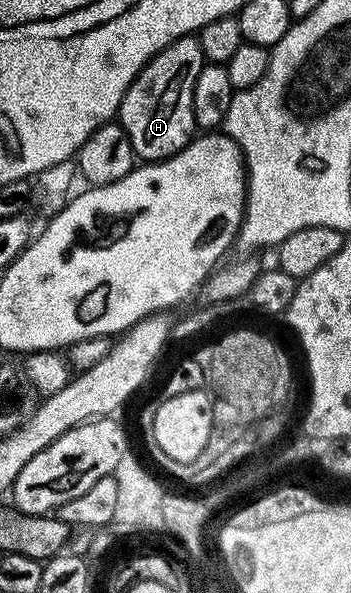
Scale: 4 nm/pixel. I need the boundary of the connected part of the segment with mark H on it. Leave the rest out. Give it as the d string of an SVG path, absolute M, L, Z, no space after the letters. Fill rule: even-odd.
M195 35L180 36L148 61L126 90L120 103L118 122L126 130L137 157L144 162L169 160L181 152L197 131L192 113L194 82L206 61Z

